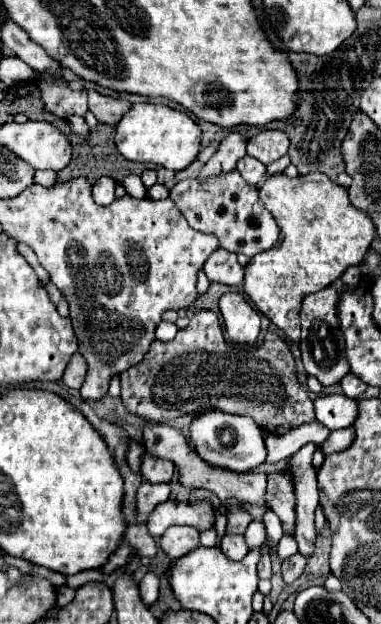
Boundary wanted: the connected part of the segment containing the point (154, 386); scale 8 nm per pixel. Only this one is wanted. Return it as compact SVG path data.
M199 311L185 329L179 329L175 339L167 343L153 341L147 357L143 357L139 365L119 375L121 403L129 413L157 423L167 423L179 415L195 413L197 409L221 409L235 415L247 415L265 431L283 435L301 427L303 423L313 423L315 411L311 397L295 377L295 367L287 361L275 361L275 353L291 353L287 343L277 333L267 333L259 347L227 345L217 315L213 311Z

